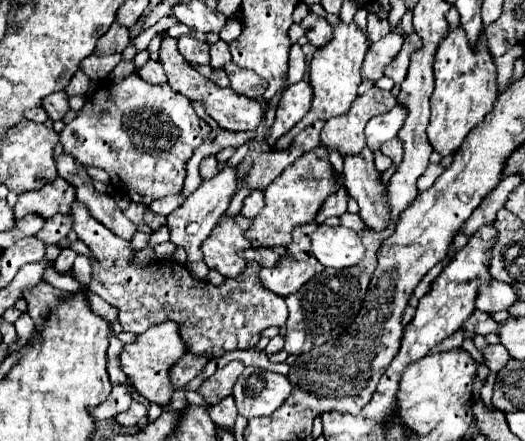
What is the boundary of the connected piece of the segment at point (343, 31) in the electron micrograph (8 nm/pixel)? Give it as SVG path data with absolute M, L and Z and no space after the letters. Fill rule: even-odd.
M338 22L338 24L332 26L332 30L334 30L332 40L326 46L322 46L322 50L316 50L316 54L314 54L314 58L310 60L310 66L308 66L308 82L314 90L312 106L310 106L308 114L294 126L294 130L286 132L278 140L276 148L288 148L290 142L294 140L294 136L314 120L328 120L332 116L346 114L350 110L350 104L358 96L356 90L360 86L360 80L362 80L360 78L360 66L362 66L364 54L368 52L368 38L354 22L350 22L350 24Z

